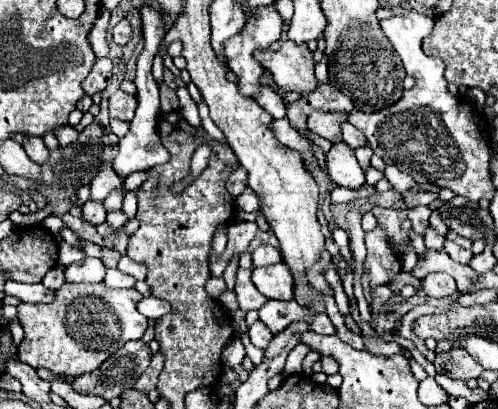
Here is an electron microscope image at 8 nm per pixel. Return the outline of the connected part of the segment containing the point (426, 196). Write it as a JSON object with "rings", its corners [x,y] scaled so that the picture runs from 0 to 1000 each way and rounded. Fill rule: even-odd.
{"rings":[[[827,467],[827,472],[815,482],[815,496],[819,496],[819,511],[831,511],[831,506],[839,506],[839,501],[863,501],[871,487],[880,487],[880,472]]]}

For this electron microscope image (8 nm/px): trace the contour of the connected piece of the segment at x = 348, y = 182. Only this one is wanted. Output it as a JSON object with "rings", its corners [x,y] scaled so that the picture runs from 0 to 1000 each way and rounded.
{"rings":[[[675,350],[667,364],[655,374],[655,408],[663,423],[663,438],[699,462],[719,462],[731,452],[731,418],[719,403],[707,359],[695,350]]]}

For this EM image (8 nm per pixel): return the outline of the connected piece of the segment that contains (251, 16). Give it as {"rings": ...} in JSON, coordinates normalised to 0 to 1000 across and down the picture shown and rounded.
{"rings":[[[550,12],[506,17],[506,22],[498,22],[498,56],[490,61],[490,76],[482,76],[482,86],[470,86],[466,95],[458,95],[458,105],[450,105],[454,159],[478,183],[482,227],[490,227],[498,237],[510,237],[518,227],[518,218],[522,218],[518,193],[530,178],[530,164],[510,144],[510,130],[538,120],[550,100],[562,95],[562,81],[566,81],[566,42]]]}

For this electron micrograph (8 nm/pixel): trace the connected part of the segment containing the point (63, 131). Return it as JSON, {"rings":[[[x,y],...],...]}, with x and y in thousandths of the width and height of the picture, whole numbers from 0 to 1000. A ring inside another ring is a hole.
{"rings":[[[145,306],[112,311],[112,315],[108,315],[108,330],[112,330],[112,340],[116,340],[120,359],[133,359],[133,355],[141,355],[145,345],[153,345],[153,340],[157,340],[157,320],[153,320]]]}

